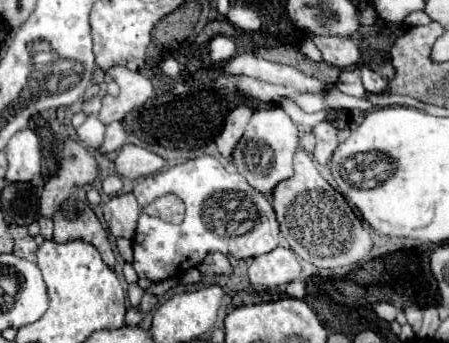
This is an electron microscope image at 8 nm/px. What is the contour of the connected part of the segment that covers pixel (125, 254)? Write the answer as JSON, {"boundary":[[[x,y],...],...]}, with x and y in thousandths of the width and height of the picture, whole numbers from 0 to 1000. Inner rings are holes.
{"boundary":[[[265,691],[261,697],[261,726],[265,726],[265,738],[269,738],[269,749],[274,749],[278,767],[292,767],[296,761],[296,708],[287,697]]]}

